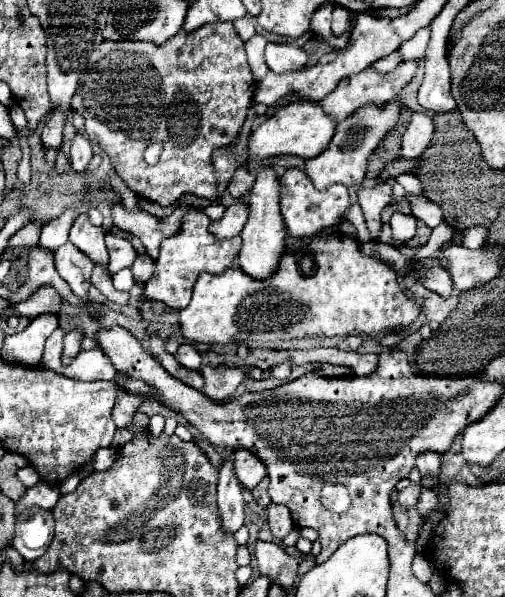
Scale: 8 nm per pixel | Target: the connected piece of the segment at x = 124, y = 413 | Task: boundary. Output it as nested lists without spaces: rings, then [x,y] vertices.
[[[116,382],[116,386],[118,386],[118,402],[116,402],[116,408],[114,408],[114,422],[116,422],[118,430],[120,428],[130,428],[134,412],[148,398],[142,396],[142,394],[132,394],[132,392],[124,390],[118,382]]]

